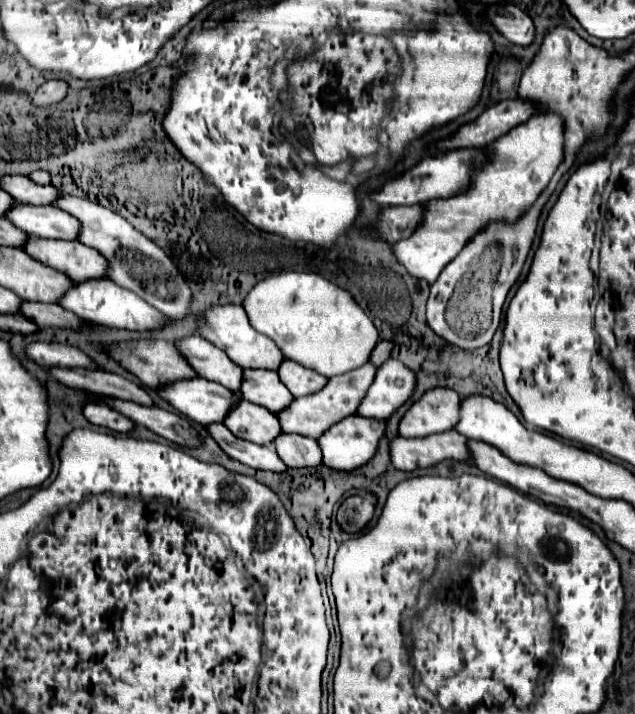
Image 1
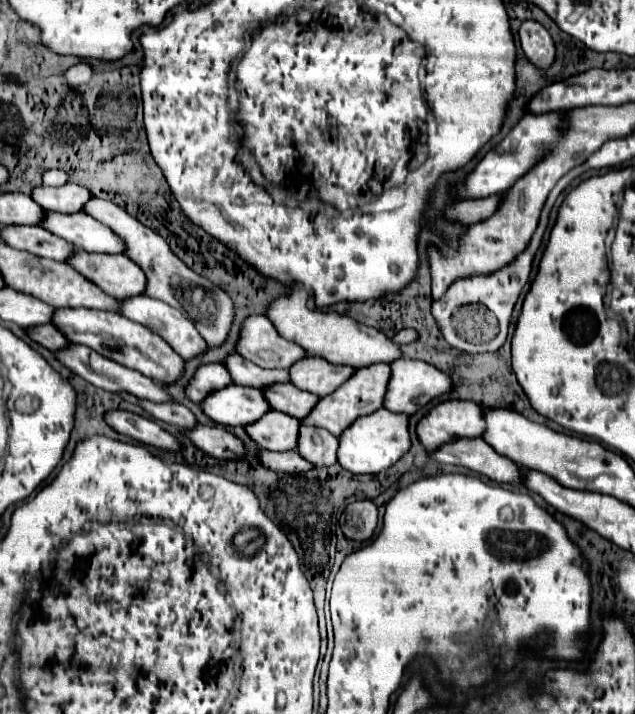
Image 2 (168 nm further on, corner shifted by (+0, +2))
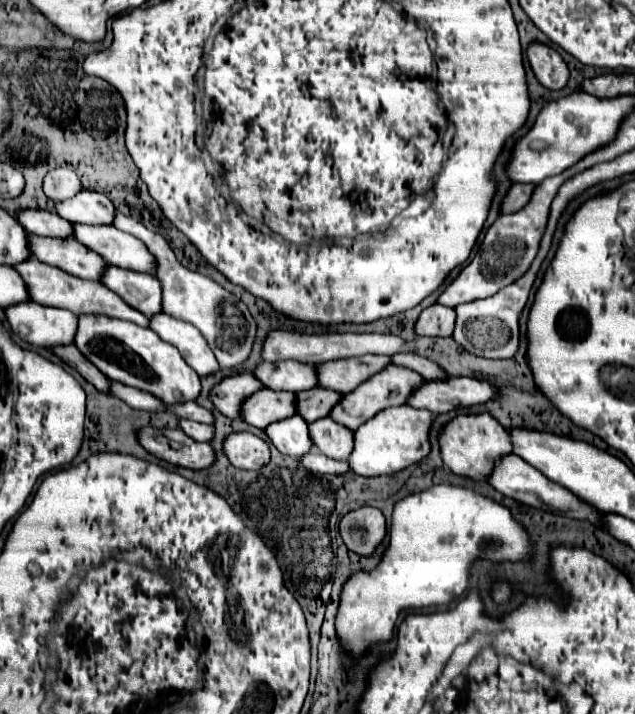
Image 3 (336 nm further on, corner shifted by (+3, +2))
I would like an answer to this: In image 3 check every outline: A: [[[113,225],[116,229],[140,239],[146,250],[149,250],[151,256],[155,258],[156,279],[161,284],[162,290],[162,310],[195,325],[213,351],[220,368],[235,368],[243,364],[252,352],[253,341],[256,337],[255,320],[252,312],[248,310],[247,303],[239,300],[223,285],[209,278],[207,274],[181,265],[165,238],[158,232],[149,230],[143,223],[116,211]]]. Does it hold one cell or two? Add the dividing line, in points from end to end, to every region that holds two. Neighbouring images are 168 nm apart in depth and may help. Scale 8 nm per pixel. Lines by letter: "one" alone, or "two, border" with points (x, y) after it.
A: one

